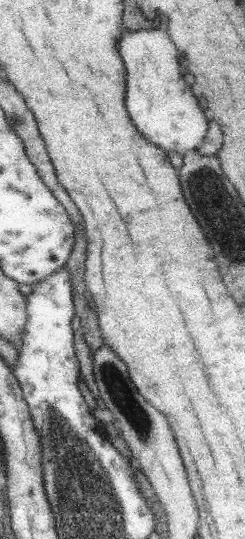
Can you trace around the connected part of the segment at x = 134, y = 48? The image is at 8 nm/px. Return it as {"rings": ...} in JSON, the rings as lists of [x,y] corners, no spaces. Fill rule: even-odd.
{"rings":[[[160,26],[140,32],[125,29],[117,38],[116,50],[125,68],[124,104],[138,132],[164,152],[174,150],[183,156],[183,152],[195,150],[206,134],[206,117],[190,92],[190,85],[182,79],[176,60],[178,52],[166,28]]]}

